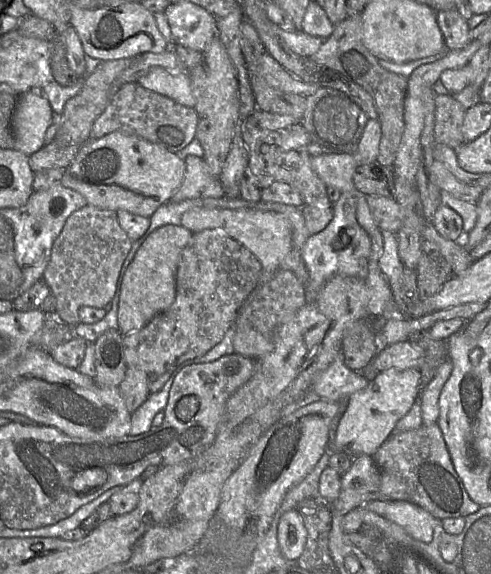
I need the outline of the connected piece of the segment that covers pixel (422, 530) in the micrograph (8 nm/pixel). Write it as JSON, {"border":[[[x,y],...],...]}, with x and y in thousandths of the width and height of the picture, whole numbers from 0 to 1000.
{"border":[[[762,871],[733,883],[745,883],[807,911],[843,941],[874,946],[882,939],[888,902],[845,878],[827,873]]]}

